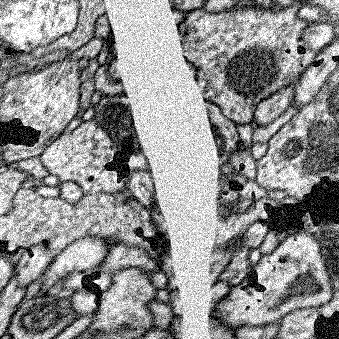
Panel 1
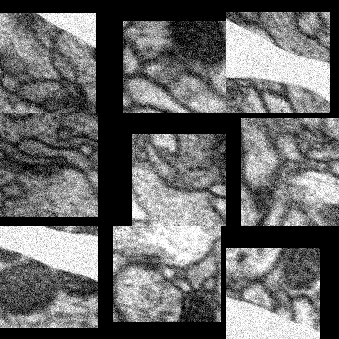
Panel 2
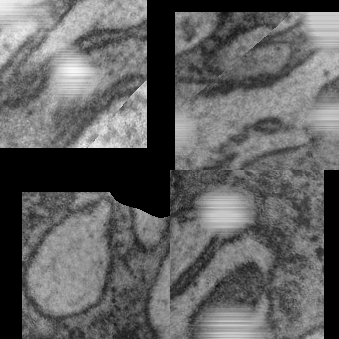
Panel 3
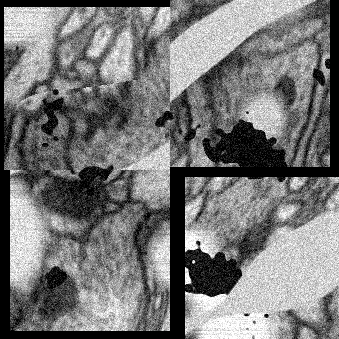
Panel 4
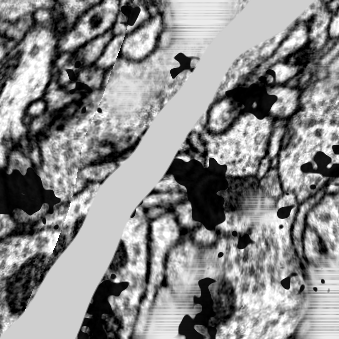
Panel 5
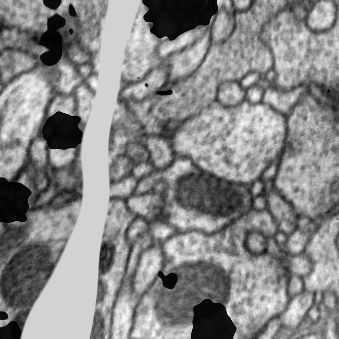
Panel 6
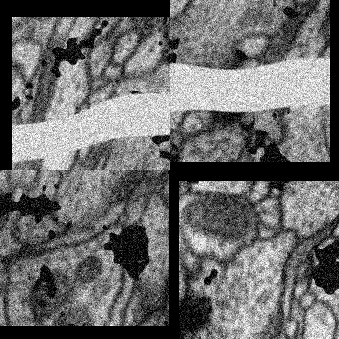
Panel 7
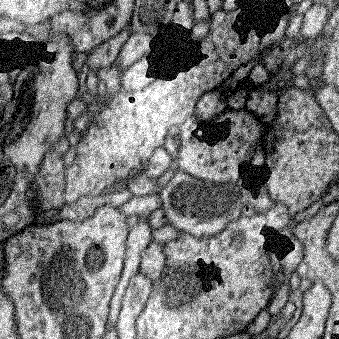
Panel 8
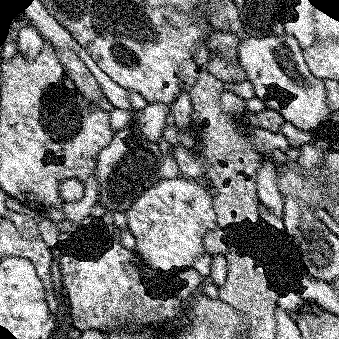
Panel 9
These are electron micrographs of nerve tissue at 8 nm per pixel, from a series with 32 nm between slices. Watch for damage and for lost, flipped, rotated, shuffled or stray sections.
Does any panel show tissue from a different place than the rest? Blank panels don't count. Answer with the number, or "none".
3

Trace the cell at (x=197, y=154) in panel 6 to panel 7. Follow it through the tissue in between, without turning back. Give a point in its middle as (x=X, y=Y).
(x=209, y=155)

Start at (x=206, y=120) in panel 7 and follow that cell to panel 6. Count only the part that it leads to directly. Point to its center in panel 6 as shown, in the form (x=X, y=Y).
(x=231, y=94)

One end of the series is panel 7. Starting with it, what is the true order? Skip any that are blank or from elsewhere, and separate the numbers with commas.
7, 4, 5, 8, 2, 9, 1, 6

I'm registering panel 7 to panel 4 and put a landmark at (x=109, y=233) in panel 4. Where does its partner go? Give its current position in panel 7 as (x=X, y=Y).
(x=257, y=257)

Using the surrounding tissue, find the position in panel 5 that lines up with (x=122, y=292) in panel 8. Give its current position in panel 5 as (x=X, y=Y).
(x=151, y=297)

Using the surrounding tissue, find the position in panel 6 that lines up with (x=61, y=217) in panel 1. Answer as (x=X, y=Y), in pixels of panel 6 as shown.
(x=226, y=65)

